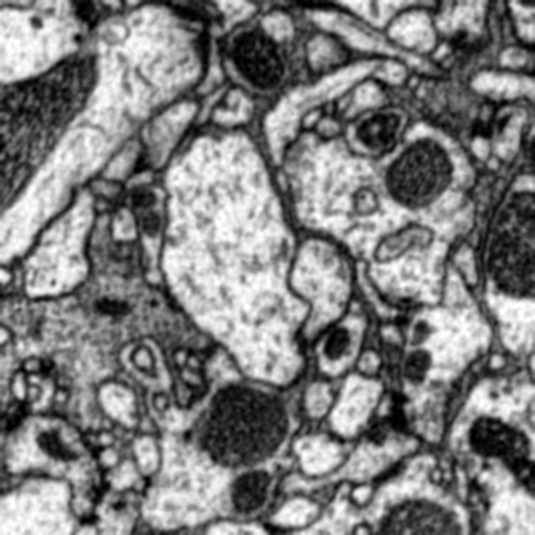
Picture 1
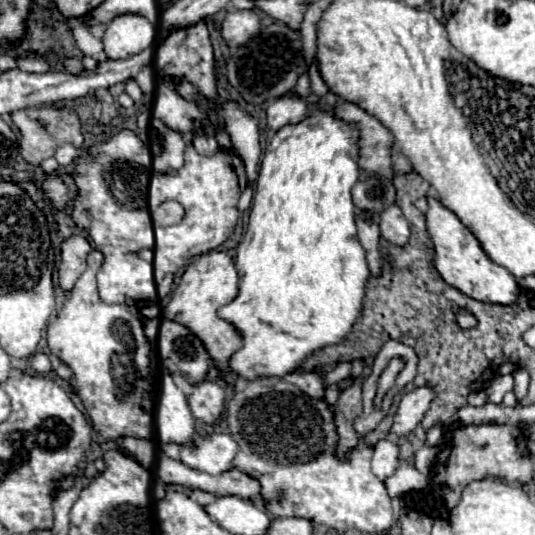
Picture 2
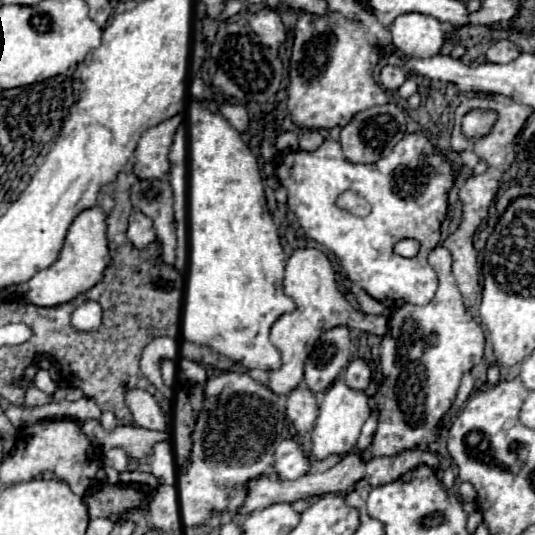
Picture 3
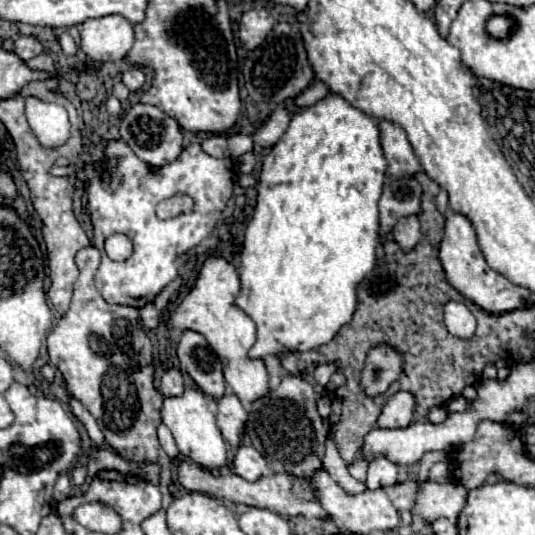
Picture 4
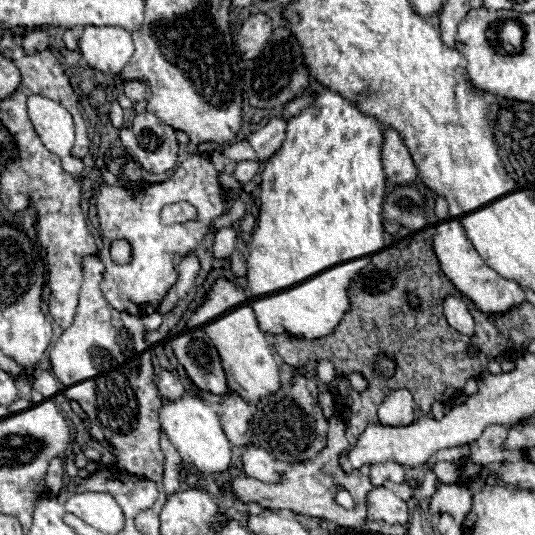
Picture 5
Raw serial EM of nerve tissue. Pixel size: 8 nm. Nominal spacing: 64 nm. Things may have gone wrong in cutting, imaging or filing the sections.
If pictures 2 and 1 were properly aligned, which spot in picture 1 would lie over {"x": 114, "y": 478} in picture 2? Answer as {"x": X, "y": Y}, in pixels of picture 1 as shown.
{"x": 429, "y": 485}

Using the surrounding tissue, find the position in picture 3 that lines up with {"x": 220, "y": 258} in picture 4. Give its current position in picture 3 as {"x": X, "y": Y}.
{"x": 302, "y": 258}

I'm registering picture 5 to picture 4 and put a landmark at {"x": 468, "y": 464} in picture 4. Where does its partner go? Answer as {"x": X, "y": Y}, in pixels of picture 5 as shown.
{"x": 471, "y": 466}

